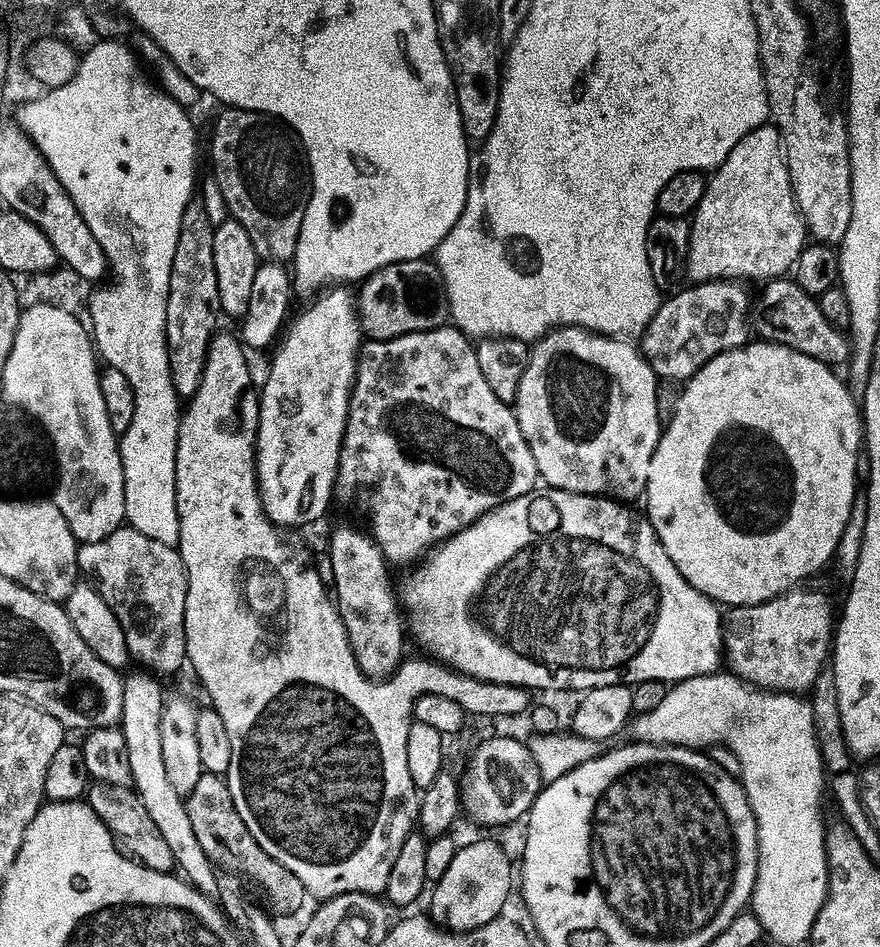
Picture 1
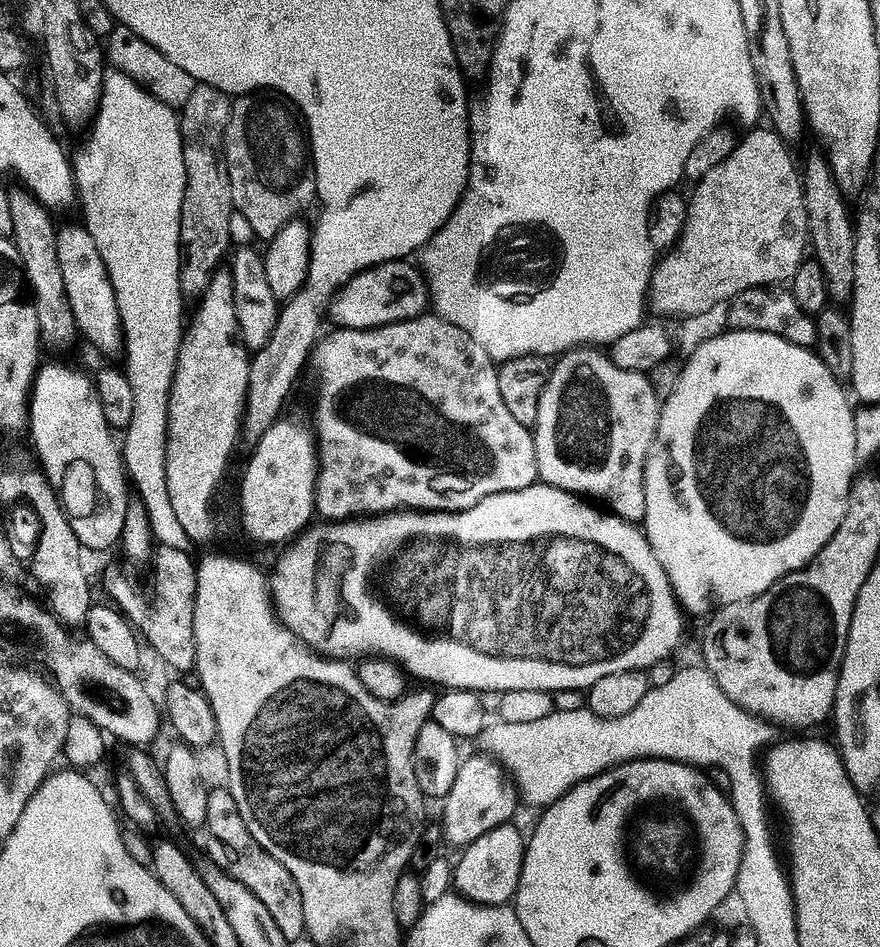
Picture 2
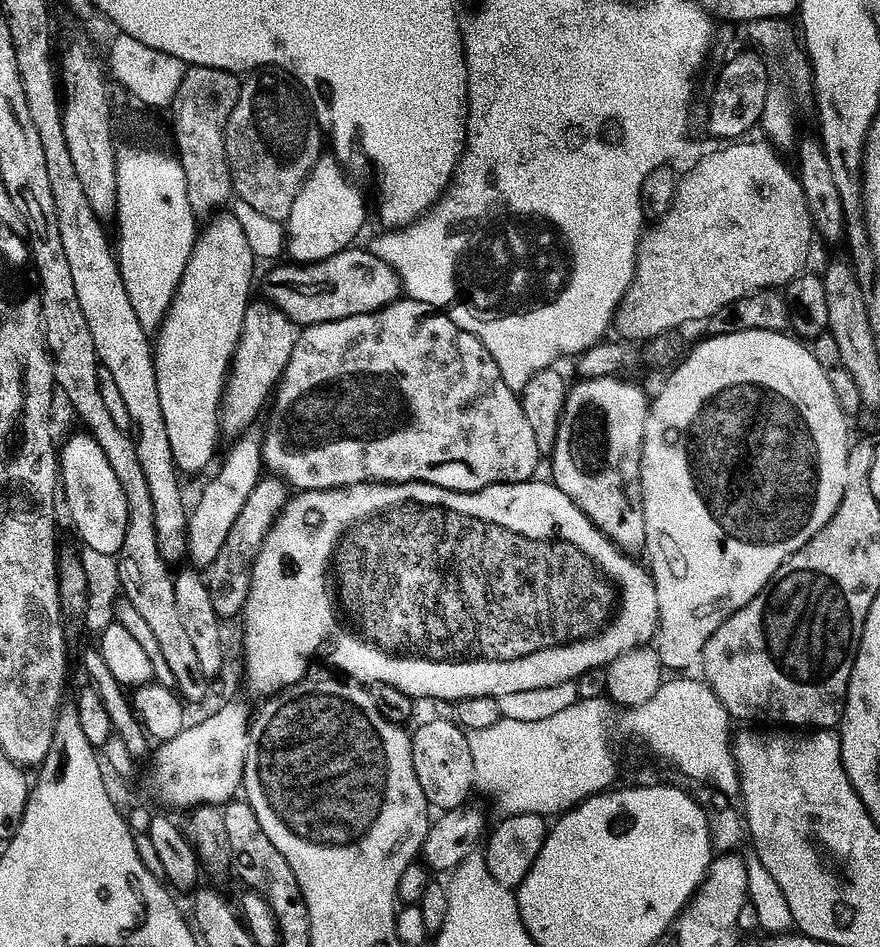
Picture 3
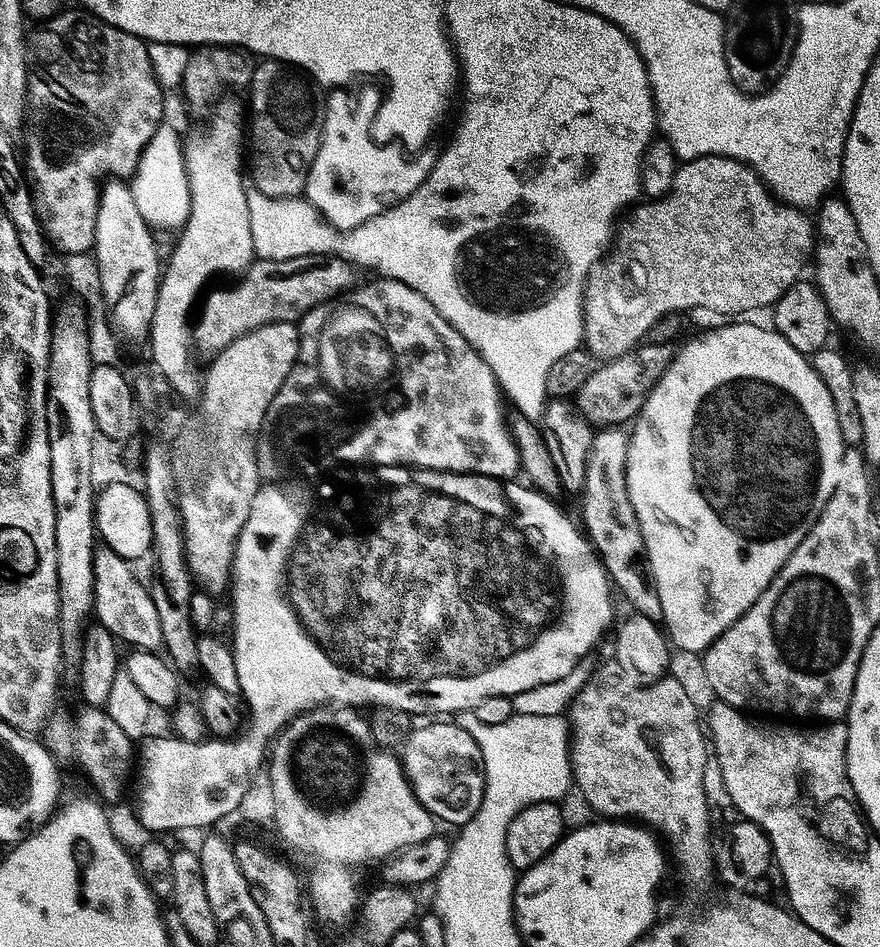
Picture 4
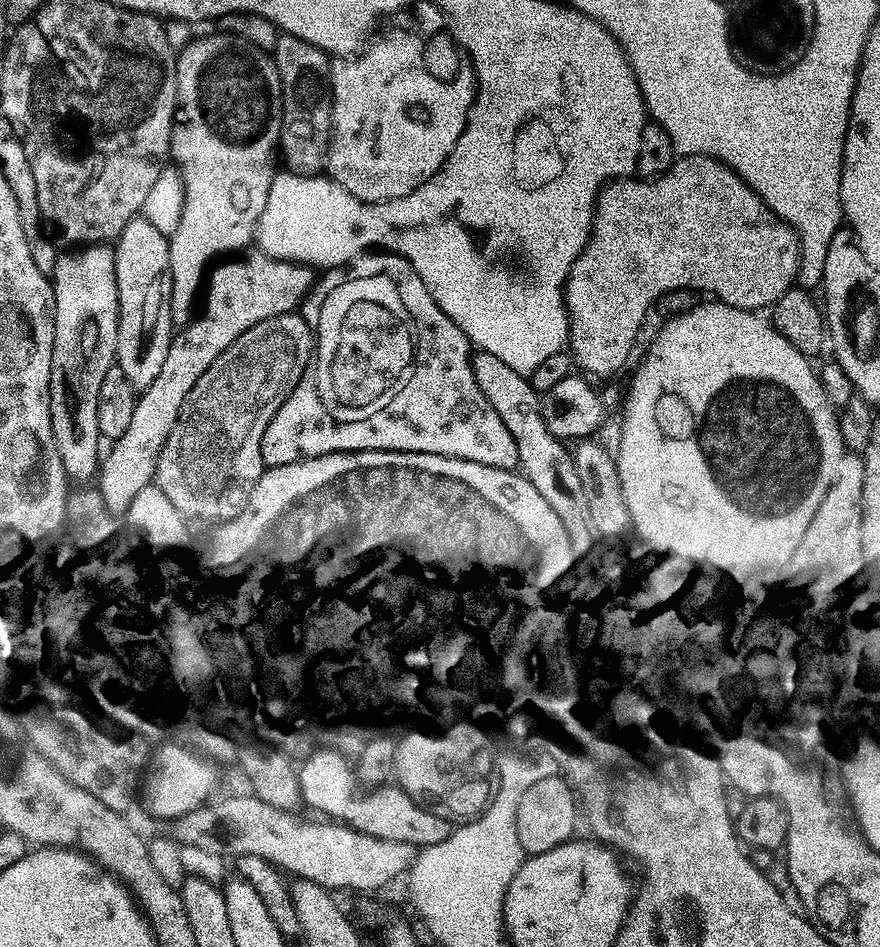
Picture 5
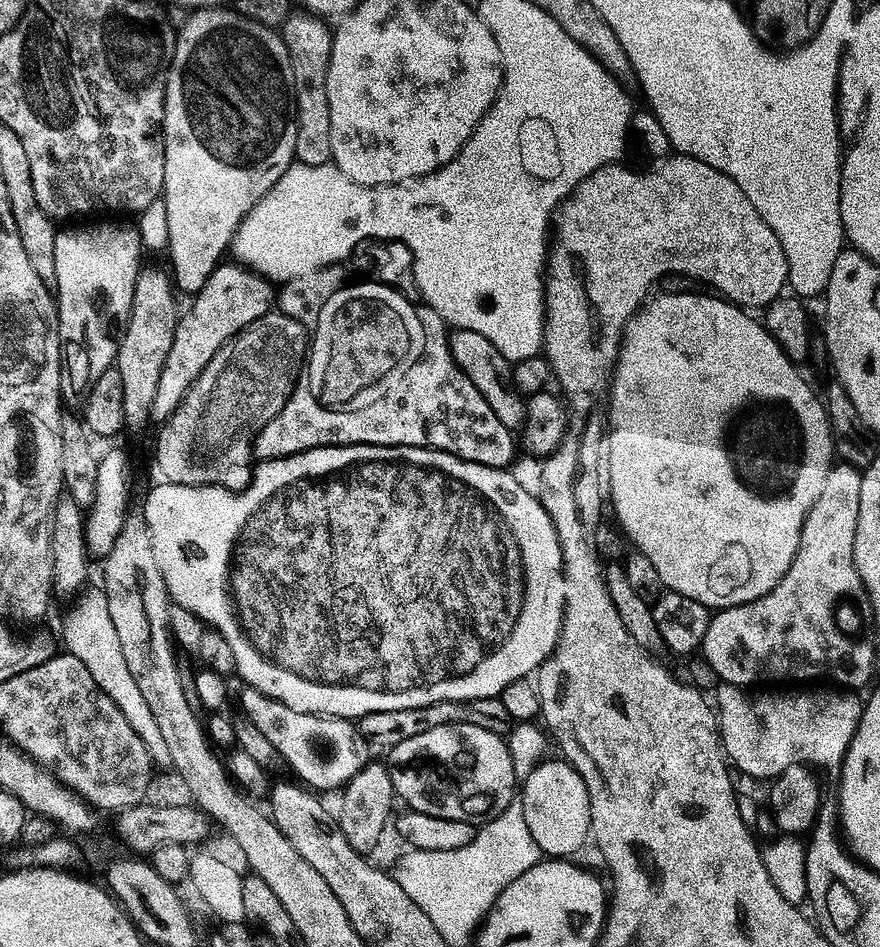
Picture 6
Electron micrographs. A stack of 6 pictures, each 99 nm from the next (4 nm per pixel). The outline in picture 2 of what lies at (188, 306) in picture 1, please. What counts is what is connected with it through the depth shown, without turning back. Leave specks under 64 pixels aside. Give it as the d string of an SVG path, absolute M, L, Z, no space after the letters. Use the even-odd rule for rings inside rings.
M197 84L194 94L179 113L188 175L180 223L180 281L185 297L192 302L199 301L204 295L216 273L221 271L223 264L220 263L224 255L226 260L234 244L230 232L231 214L234 211L232 187L228 161L224 159L226 126L230 126L233 103L233 97L222 90Z

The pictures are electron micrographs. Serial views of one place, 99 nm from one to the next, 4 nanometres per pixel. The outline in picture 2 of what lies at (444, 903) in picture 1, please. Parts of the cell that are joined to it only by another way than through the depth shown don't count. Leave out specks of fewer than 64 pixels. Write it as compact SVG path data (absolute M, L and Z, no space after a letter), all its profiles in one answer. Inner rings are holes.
M511 823L504 824L463 849L461 856L464 857L454 868L454 888L464 899L486 904L489 908L508 906L515 901L524 869L526 836L514 827Z

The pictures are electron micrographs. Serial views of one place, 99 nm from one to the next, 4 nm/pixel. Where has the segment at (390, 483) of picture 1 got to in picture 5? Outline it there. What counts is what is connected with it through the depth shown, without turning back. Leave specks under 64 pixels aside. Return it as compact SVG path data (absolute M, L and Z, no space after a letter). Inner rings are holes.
M395 254L377 256L380 256L377 260L364 258L355 265L356 272L360 276L348 272L352 270L325 271L319 277L316 287L312 289L311 299L313 301L324 300L324 305L320 308L320 321L315 321L314 324L314 372L316 368L316 386L320 404L287 402L278 410L277 416L270 422L265 438L262 440L262 458L265 469L290 466L304 460L350 452L413 452L416 455L440 455L447 459L465 460L507 472L519 469L518 446L506 426L503 425L501 418L494 412L494 407L483 396L478 382L475 381L472 369L474 348L469 344L468 336L437 306L415 267L408 266L404 272L403 266L405 265L401 257Z

